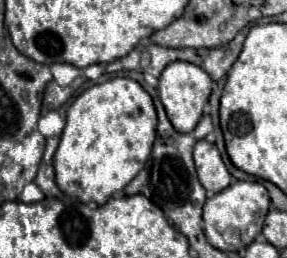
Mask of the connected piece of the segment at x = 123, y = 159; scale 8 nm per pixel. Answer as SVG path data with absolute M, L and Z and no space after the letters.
M112 78L84 90L68 108L66 126L54 154L58 188L84 204L106 204L146 164L156 138L156 122L150 94L132 78Z

